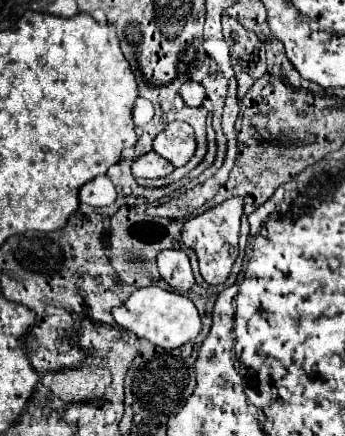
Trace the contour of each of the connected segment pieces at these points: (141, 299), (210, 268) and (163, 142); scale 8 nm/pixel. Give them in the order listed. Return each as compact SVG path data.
M156 284L136 290L126 302L122 302L122 306L112 310L112 316L114 316L116 324L122 326L124 330L134 332L138 338L146 338L152 344L166 348L166 350L178 348L186 342L194 340L202 328L198 310L190 298L186 298L184 294L162 290Z
M230 198L222 204L218 204L212 210L206 210L204 214L198 214L190 220L186 220L182 228L182 242L186 248L192 248L200 262L200 274L202 278L216 286L224 284L230 276L232 264L238 256L238 232L240 232L240 218L242 218L242 198Z
M174 120L154 138L154 150L174 166L184 166L196 150L194 130L190 124Z

